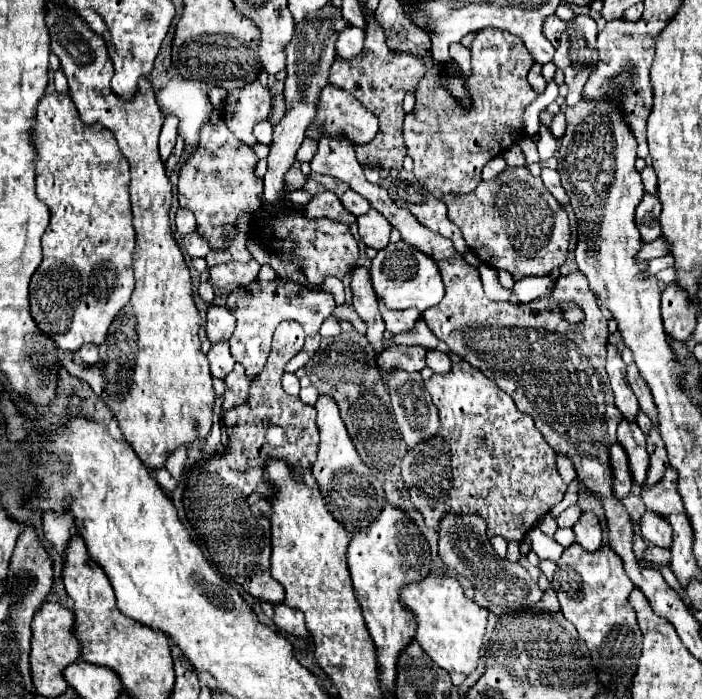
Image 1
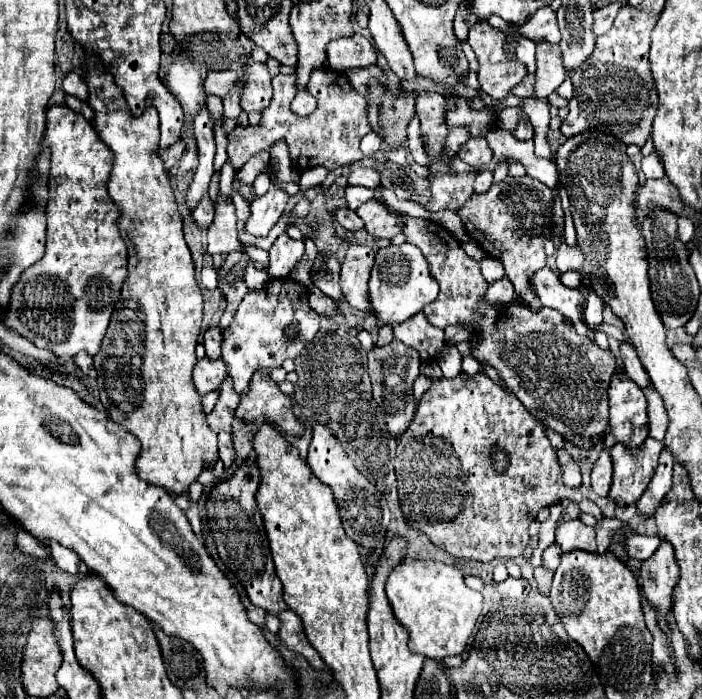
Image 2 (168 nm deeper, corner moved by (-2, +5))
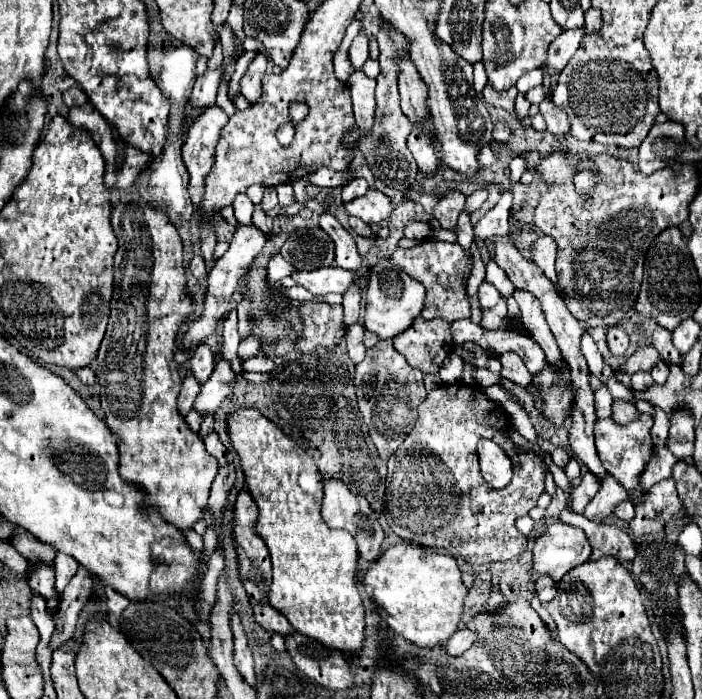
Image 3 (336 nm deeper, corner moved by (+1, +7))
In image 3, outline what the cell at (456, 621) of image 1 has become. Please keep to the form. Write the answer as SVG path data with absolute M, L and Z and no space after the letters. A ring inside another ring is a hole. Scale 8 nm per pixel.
M394 545L366 571L364 585L370 587L382 621L406 641L418 647L446 645L462 621L468 587L462 583L456 559L446 553L426 551L412 545Z

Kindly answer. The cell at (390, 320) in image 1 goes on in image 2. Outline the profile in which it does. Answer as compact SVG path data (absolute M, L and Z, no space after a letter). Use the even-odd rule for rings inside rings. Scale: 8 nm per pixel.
M423 313L413 315L413 319L409 319L405 323L399 323L397 327L393 327L393 331L395 331L397 341L419 351L421 361L435 359L435 355L445 347L443 329L433 327L425 319Z

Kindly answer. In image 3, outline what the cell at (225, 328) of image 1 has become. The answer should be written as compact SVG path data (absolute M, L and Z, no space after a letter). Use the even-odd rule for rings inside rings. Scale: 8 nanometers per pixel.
M202 343L196 347L196 351L190 359L190 369L198 377L200 383L204 383L210 377L212 369L214 369L214 355L212 355L212 349L208 343Z

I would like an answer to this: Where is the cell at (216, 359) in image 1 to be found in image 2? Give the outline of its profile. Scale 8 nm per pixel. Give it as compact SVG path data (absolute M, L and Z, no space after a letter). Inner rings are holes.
M199 359L193 369L193 383L197 387L197 393L203 397L209 391L213 391L223 379L227 377L225 373L225 363L223 359L211 361L211 359Z

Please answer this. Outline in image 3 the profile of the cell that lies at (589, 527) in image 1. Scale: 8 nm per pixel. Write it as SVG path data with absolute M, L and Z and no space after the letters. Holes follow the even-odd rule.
M566 523L550 525L536 541L532 575L550 573L554 581L560 581L574 565L588 561L590 553L592 549L582 529Z

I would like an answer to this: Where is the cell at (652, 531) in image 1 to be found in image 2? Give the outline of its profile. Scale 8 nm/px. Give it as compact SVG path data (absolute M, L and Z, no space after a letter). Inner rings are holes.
M663 541L653 559L643 561L641 565L641 589L659 615L659 627L669 631L667 617L671 615L673 605L673 589L679 579L679 565L673 555L673 547Z

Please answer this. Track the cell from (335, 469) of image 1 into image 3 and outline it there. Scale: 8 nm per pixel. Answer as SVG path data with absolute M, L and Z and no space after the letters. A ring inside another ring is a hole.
M326 479L324 481L324 503L322 503L322 517L328 527L346 529L358 543L358 553L362 561L374 561L380 555L380 547L384 541L384 531L378 521L378 513L372 509L370 501L364 495L354 495L348 485L340 479Z

